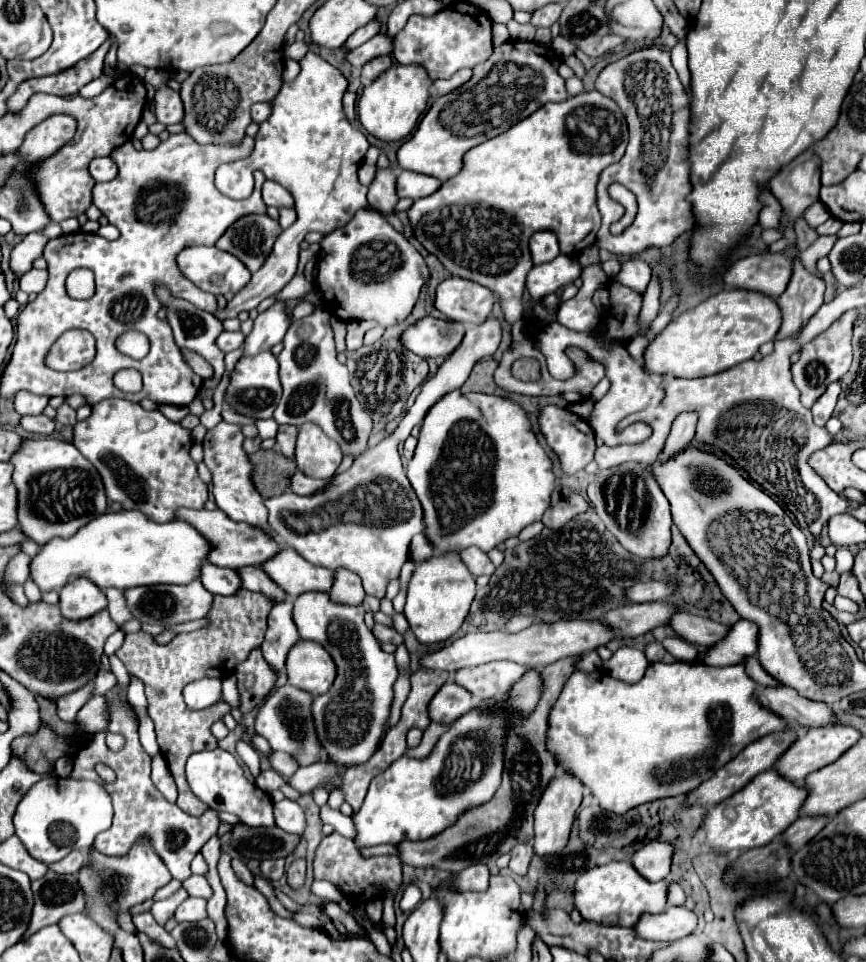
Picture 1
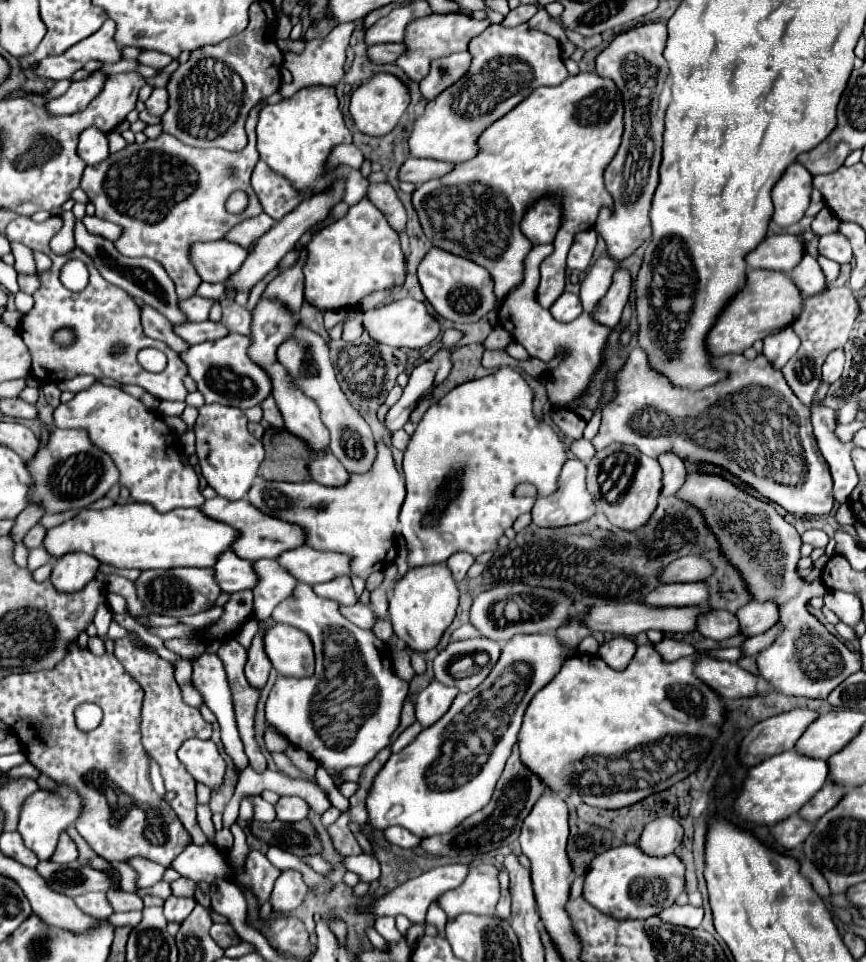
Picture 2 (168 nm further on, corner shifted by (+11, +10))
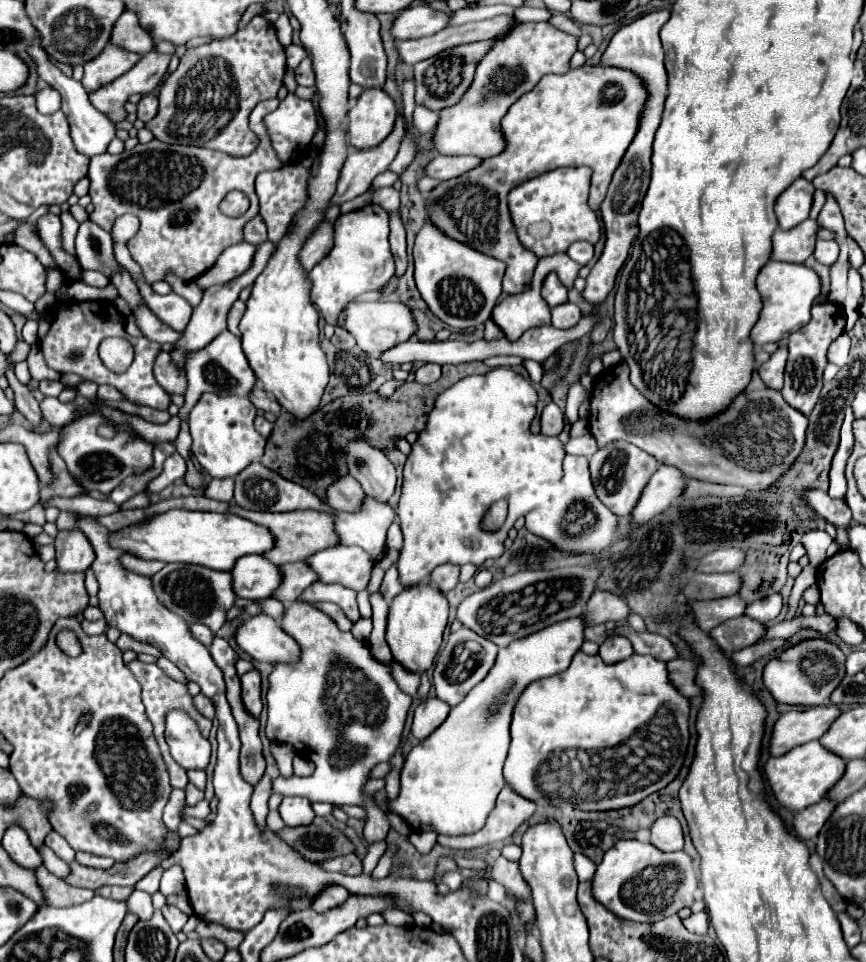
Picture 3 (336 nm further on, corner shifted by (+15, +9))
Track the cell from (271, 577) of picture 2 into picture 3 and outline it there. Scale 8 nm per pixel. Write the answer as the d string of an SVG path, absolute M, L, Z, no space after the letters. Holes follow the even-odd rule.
M294 562L294 564L280 566L280 576L282 576L280 586L272 592L272 598L276 598L282 604L298 600L302 590L308 588L308 584L318 580L318 576L304 562Z

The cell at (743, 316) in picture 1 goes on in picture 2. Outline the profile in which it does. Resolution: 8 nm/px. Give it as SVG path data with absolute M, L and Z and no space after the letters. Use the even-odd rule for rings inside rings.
M748 269L748 283L744 291L732 299L722 315L718 317L716 325L706 337L708 351L714 357L726 355L726 353L742 353L744 349L752 347L754 341L764 339L768 335L774 335L776 331L788 327L794 323L796 315L800 313L802 307L802 293L800 289L792 283L792 279L782 273L782 271L768 271L768 269Z

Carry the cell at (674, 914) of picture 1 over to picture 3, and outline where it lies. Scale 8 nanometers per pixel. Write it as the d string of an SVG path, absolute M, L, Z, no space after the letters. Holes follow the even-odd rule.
M698 912L698 914L690 914L688 918L682 920L682 924L696 934L706 934L708 930L708 914L706 912Z

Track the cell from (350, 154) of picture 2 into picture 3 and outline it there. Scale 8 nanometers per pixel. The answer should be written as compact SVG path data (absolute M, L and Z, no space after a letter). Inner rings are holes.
M306 156L298 160L296 164L288 164L278 170L266 170L256 176L256 194L260 198L260 216L264 218L268 226L268 240L278 242L284 236L286 226L290 224L294 214L300 208L304 208L304 204L308 202L308 178L310 178L314 160L316 160L314 156Z

